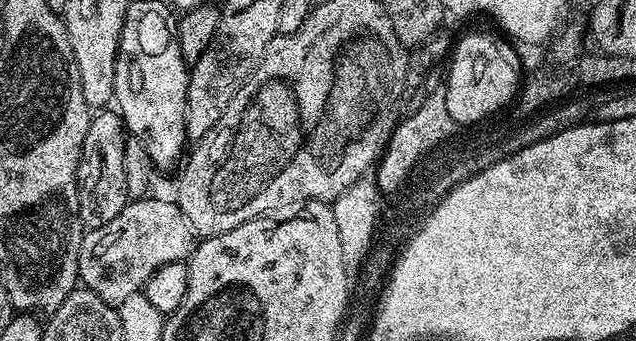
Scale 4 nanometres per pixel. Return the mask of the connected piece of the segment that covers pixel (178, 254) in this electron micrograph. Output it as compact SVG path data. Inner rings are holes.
M133 198L126 204L115 218L111 218L103 226L90 228L84 233L81 254L77 258L77 274L80 283L90 288L103 302L120 306L131 294L144 289L147 278L159 270L159 266L167 266L171 262L188 261L195 247L195 233L187 222L181 208L172 199L149 200L150 198Z

